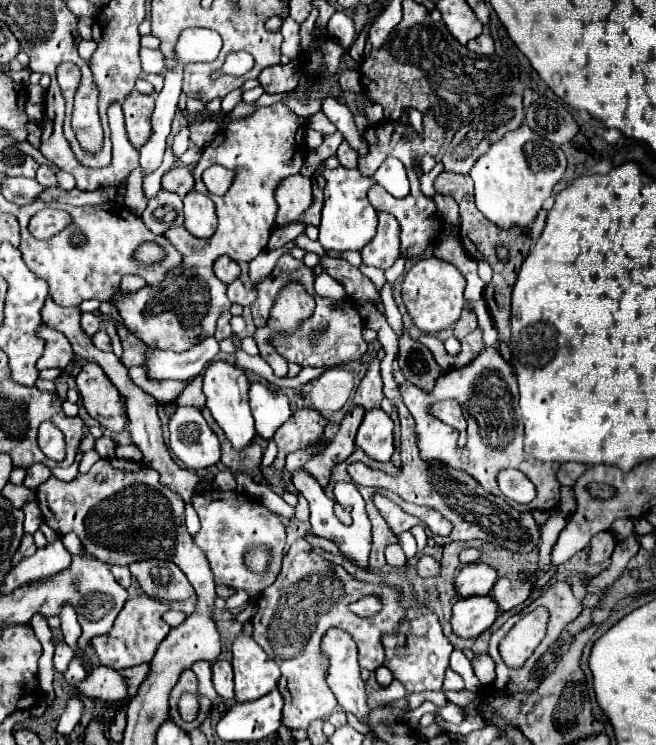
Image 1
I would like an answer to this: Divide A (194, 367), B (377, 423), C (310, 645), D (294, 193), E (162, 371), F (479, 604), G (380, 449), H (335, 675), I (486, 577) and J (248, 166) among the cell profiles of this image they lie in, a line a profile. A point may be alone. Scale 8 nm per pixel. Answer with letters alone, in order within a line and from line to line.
A E
B G
C
D
F
H
I
J

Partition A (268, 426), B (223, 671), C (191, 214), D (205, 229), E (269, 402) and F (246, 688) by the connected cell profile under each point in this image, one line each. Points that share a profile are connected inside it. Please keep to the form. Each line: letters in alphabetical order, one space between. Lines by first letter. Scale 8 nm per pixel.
A E
B
C D
F

